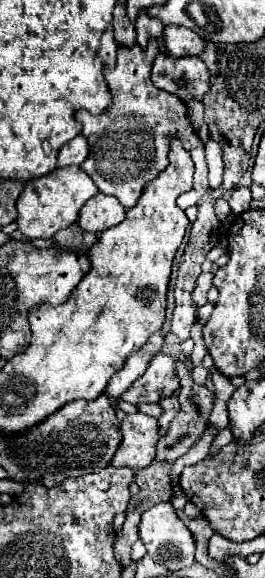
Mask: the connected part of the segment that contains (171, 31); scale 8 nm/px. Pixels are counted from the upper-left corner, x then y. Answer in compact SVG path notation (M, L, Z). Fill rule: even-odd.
M166 26L164 42L166 42L170 56L174 56L174 58L200 56L202 50L206 48L206 40L184 26Z

